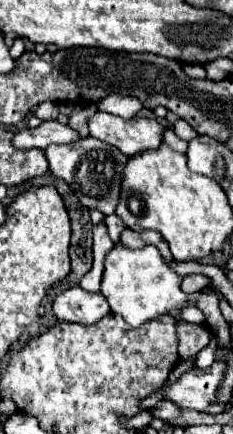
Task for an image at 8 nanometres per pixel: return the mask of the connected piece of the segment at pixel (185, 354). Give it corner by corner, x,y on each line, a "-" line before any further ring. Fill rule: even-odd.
178,321
178,357
182,361
192,361
196,367
196,355
210,343
210,331
206,323
194,325
186,321

